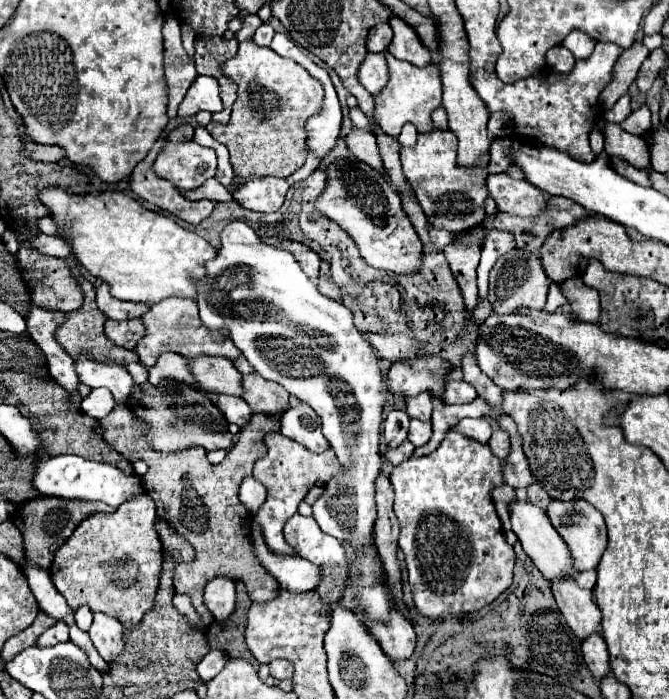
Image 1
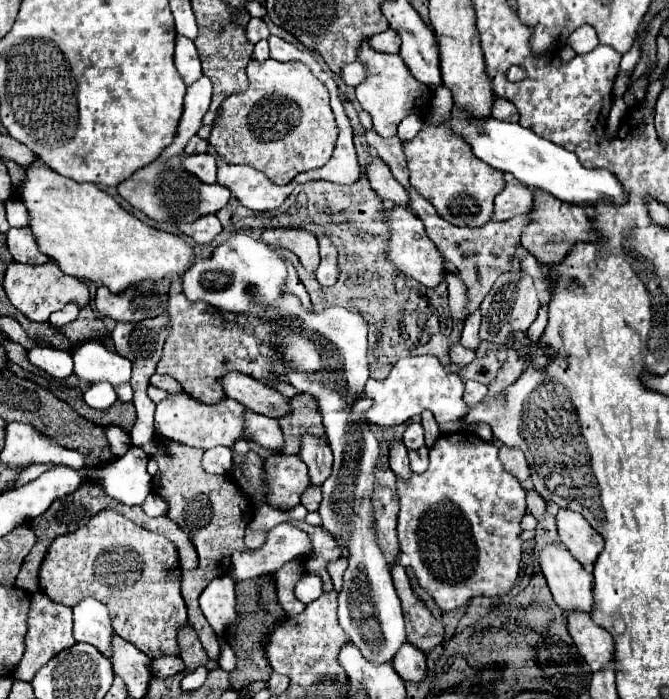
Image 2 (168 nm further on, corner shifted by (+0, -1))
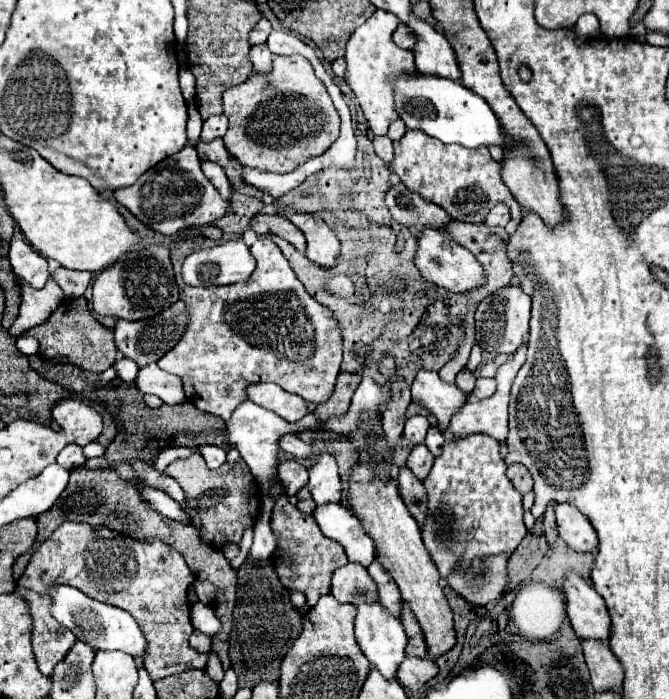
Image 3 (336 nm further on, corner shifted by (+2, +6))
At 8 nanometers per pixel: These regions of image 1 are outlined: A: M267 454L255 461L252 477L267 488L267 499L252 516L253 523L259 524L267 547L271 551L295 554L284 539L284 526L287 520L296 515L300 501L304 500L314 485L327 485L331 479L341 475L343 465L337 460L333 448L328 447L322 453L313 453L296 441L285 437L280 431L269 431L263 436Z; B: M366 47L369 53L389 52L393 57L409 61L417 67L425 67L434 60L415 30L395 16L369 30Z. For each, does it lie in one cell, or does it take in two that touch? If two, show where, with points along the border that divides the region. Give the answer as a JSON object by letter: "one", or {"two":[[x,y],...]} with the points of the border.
{"A":"one","B":{"two":[[388,21],[391,39],[385,49],[386,51]]}}

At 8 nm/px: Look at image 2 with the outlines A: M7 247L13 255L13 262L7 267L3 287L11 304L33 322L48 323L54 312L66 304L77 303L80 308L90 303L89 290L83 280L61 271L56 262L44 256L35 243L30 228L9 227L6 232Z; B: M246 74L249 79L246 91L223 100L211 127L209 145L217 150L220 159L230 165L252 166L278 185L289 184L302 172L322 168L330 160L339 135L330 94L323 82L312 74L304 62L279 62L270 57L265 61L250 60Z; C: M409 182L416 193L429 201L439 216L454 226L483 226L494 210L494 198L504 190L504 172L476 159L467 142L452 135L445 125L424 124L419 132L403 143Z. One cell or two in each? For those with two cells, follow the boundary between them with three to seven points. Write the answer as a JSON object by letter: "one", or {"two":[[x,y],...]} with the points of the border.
{"A":{"two":[[50,259],[37,264],[14,261]]},"B":"one","C":"one"}

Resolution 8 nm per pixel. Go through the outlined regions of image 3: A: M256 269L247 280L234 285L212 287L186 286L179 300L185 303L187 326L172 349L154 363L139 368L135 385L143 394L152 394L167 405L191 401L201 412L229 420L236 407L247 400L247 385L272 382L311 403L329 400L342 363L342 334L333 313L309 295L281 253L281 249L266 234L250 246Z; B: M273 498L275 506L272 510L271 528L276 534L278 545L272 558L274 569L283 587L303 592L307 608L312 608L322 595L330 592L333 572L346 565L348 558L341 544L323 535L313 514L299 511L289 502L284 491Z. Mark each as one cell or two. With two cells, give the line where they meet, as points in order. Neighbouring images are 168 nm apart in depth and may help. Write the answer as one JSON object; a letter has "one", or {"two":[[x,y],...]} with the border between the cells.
{"A":{"two":[[156,361],[159,367],[167,372],[171,372],[180,379],[186,399]]},"B":"one"}

